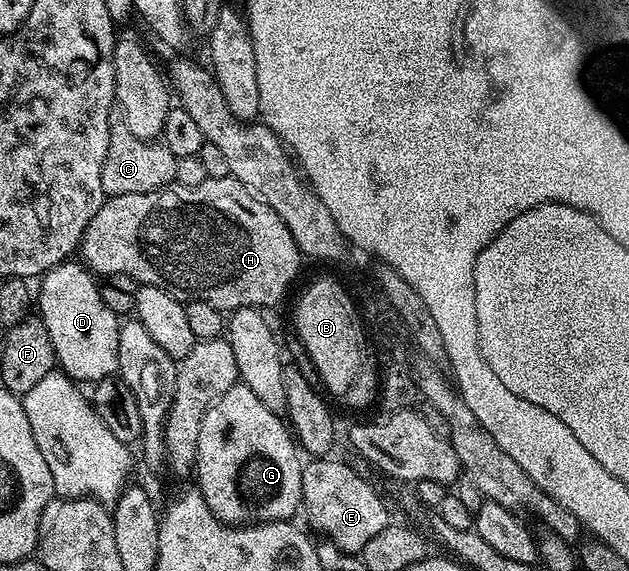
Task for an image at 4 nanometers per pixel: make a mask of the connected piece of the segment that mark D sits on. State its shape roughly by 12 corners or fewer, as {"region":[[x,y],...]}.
{"region":[[82,262],[37,287],[58,366],[76,381],[119,370],[120,316]]}

